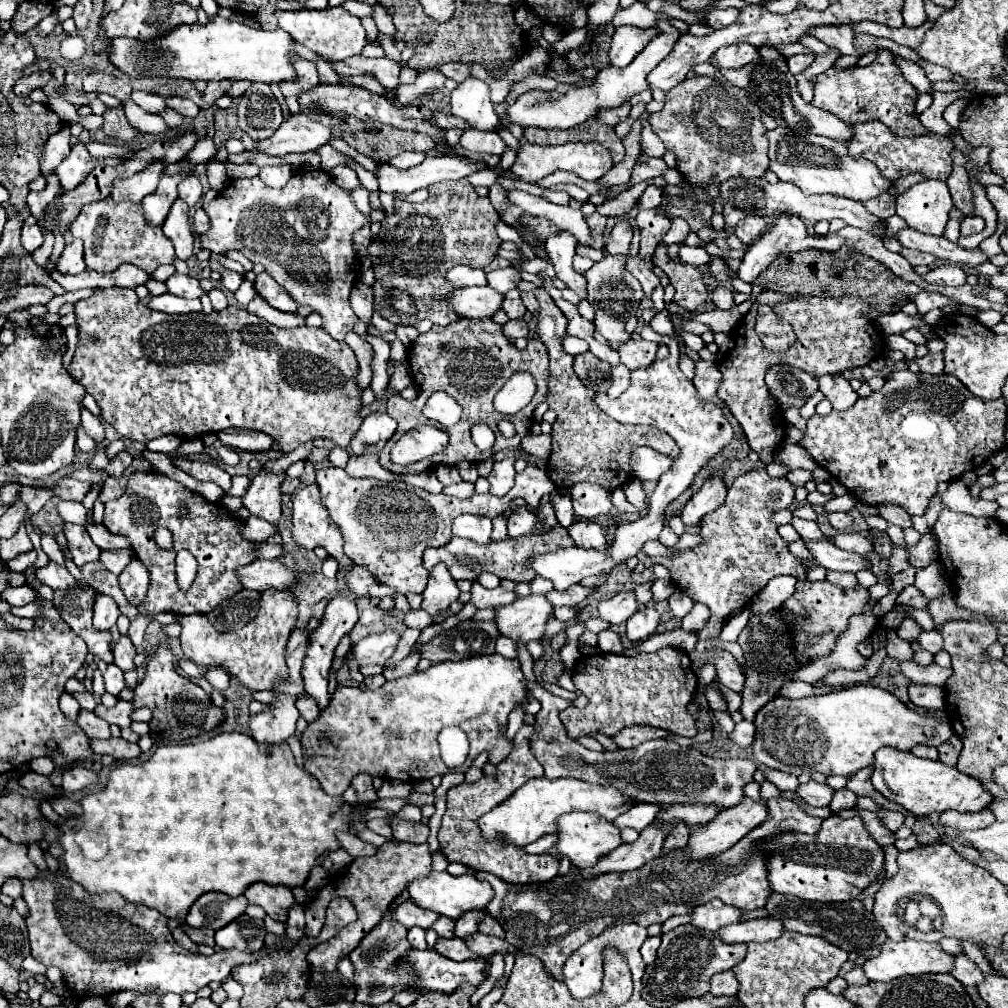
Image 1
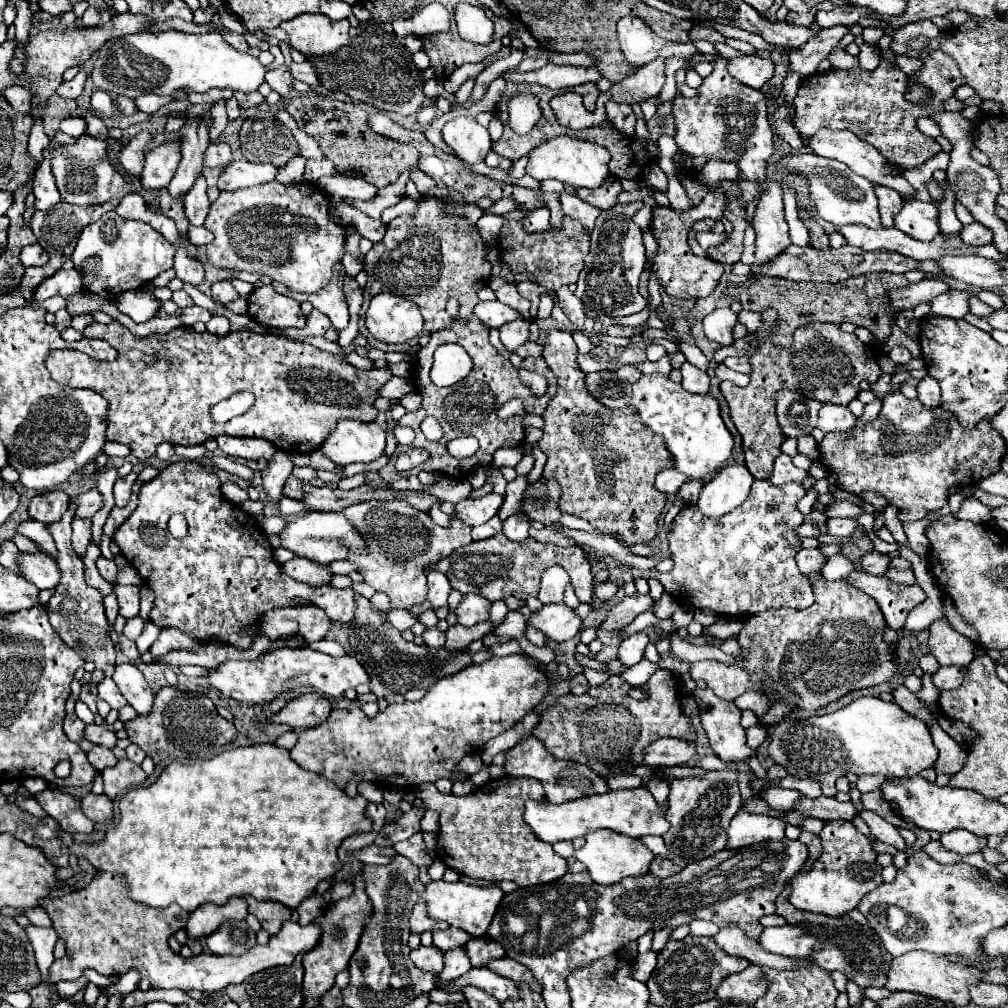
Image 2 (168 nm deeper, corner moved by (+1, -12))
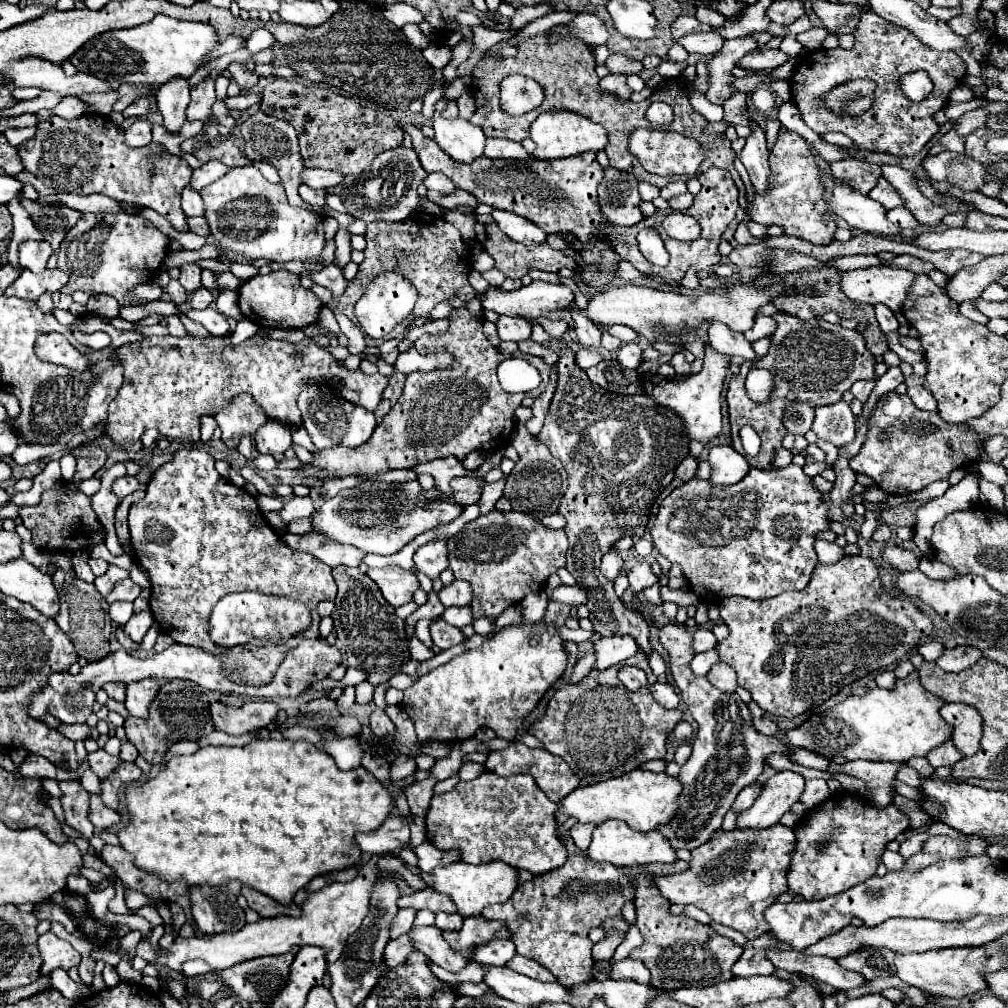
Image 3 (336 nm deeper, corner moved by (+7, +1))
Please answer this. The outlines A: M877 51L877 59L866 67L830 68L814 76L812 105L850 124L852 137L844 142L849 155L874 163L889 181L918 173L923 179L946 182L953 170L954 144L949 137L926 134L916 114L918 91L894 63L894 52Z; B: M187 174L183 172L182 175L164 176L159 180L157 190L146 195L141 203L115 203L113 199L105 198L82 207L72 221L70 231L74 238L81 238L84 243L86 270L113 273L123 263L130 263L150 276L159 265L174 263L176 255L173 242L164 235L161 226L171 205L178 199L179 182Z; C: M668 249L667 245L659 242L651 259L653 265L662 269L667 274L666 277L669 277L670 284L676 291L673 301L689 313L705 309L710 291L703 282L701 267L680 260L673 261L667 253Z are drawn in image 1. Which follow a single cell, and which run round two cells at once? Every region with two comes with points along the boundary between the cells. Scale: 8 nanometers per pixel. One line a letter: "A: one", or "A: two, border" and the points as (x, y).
A: two, border (850, 124), (855, 121), (879, 120), (894, 134), (900, 136), (926, 134)
B: two, border (141, 203), (143, 218), (149, 224), (160, 226)
C: one

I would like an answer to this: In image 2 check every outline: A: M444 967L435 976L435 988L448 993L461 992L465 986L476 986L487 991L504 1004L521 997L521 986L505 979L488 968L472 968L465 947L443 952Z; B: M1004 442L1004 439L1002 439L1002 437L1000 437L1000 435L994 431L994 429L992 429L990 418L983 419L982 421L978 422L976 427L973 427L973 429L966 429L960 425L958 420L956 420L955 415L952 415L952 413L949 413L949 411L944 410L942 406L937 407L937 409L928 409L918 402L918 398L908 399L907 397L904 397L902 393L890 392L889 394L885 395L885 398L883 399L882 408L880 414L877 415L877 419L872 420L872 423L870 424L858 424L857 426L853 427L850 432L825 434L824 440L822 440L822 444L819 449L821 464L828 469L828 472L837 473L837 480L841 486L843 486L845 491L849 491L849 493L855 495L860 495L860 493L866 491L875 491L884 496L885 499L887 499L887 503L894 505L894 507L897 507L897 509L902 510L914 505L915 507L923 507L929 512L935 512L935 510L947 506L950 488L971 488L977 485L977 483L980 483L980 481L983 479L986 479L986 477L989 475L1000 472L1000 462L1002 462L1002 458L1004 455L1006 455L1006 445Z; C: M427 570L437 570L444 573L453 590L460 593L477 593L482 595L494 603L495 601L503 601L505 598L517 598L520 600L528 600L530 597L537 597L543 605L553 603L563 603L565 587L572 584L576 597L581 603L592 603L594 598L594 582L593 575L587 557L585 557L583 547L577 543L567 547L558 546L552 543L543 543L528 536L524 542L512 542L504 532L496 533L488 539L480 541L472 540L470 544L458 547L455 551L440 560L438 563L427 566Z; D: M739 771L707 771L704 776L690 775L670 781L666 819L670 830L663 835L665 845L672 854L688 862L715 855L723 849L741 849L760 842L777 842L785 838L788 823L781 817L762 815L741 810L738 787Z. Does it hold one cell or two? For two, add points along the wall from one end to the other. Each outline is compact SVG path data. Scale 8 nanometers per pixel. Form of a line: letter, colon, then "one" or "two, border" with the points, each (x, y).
A: two, border (471, 967), (458, 978), (444, 983), (442, 985), (444, 988)
B: one
C: two, border (571, 583), (567, 573), (559, 565), (550, 566), (541, 575), (537, 596)
D: two, border (740, 809), (727, 827), (727, 847)

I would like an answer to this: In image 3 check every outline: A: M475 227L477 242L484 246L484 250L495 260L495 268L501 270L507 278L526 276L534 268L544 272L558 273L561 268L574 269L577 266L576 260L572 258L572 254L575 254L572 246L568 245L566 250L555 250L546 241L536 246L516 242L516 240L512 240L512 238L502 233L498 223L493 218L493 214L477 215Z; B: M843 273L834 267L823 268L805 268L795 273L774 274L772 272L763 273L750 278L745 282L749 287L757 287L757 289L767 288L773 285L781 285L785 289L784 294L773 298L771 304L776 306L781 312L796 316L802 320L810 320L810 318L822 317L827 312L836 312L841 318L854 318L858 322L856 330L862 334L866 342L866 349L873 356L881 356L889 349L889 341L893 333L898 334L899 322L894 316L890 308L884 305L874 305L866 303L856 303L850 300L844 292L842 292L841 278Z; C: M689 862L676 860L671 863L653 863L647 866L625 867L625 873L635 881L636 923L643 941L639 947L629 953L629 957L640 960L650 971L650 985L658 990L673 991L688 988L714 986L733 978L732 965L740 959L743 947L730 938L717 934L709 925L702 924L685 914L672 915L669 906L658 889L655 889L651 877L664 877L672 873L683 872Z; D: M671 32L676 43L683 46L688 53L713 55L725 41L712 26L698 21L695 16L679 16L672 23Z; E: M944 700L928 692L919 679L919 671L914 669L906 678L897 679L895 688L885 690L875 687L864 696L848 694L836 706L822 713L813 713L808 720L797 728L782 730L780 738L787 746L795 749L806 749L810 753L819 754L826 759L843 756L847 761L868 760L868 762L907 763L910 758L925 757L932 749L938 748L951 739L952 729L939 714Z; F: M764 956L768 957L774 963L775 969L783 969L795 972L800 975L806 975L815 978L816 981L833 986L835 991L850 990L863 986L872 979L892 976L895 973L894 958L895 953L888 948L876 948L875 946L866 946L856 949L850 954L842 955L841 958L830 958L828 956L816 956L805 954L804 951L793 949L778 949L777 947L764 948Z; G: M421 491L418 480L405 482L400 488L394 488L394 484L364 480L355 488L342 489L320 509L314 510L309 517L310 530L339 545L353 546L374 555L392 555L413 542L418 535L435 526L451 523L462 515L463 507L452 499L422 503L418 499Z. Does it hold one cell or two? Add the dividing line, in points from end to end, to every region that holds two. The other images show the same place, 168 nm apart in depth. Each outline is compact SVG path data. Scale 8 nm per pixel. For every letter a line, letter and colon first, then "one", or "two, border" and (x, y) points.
A: one
B: two, border (874, 306), (875, 320), (887, 340)
C: one
D: two, border (713, 29), (706, 32), (686, 33), (675, 40)
E: one
F: two, border (837, 959), (836, 961), (843, 968), (860, 973), (867, 980)
G: one

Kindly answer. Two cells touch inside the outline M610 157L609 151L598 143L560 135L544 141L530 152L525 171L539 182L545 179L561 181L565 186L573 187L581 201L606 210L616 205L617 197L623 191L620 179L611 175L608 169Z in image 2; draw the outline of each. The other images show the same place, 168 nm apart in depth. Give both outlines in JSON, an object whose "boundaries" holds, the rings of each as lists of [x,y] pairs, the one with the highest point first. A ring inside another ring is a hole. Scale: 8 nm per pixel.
{"boundaries":[[[[560,135],[544,141],[530,152],[525,171],[539,182],[545,181],[545,179],[556,179],[556,181],[561,181],[565,186],[571,186],[574,189],[581,187],[597,189],[610,176],[608,169],[610,157],[609,151],[598,143]]],[[[615,175],[608,176],[597,189],[575,188],[574,193],[581,201],[597,209],[606,210],[616,205],[617,197],[623,191],[620,179]]]]}

